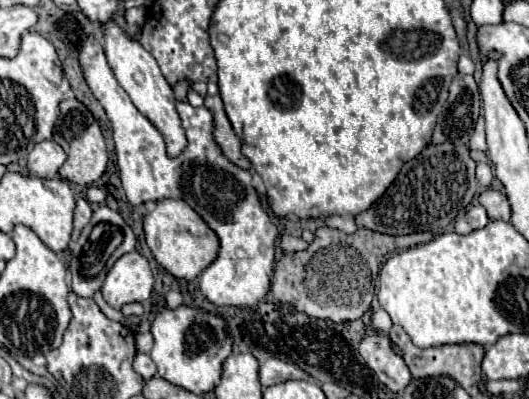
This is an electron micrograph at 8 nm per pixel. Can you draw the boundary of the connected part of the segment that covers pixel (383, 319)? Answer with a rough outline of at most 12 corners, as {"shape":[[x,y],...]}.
{"shape":[[385,310],[375,312],[371,322],[381,334],[391,330],[391,318]]}

